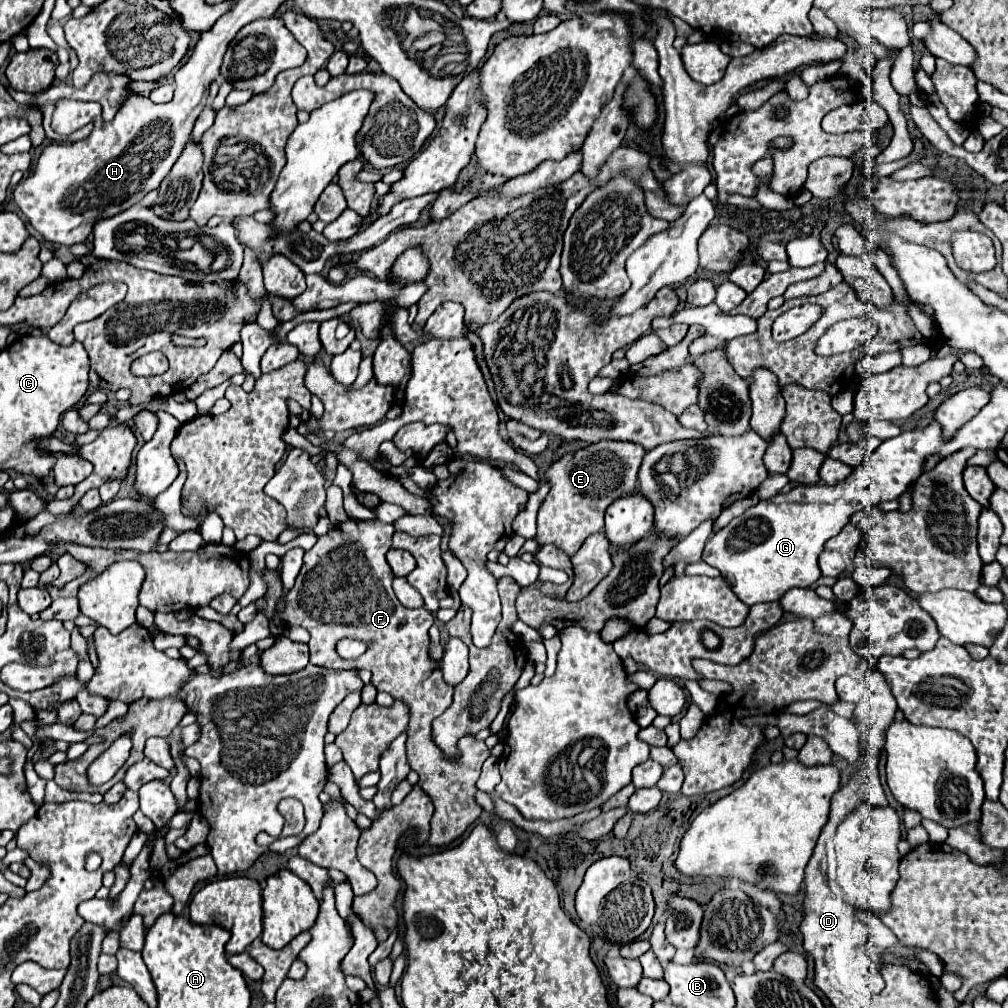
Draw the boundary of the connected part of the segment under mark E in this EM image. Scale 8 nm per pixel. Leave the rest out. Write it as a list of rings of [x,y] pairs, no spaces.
[[[598,442],[578,452],[566,454],[562,460],[554,462],[546,474],[546,480],[552,484],[552,488],[538,510],[536,542],[556,542],[568,556],[572,556],[590,534],[596,534],[604,528],[604,512],[610,506],[610,502],[614,502],[614,498],[618,498],[620,494],[634,492],[644,454],[646,450],[632,442]]]

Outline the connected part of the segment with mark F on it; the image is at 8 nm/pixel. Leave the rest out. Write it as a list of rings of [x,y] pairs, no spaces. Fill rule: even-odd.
[[[348,518],[342,524],[336,524],[328,534],[318,538],[314,548],[310,548],[304,556],[302,574],[296,578],[294,590],[286,596],[286,610],[282,612],[282,620],[286,626],[302,626],[310,632],[310,662],[316,666],[324,666],[330,670],[370,670],[372,672],[372,684],[380,692],[388,692],[396,700],[404,700],[410,706],[410,724],[408,734],[410,740],[406,742],[408,748],[408,764],[412,770],[418,772],[420,780],[418,786],[424,790],[424,794],[430,796],[434,804],[434,816],[432,816],[432,834],[428,844],[430,846],[448,846],[450,842],[458,840],[466,828],[482,814],[482,808],[476,804],[476,780],[480,776],[480,768],[484,760],[488,758],[488,748],[482,740],[476,740],[474,736],[462,736],[458,740],[458,748],[462,752],[462,758],[458,764],[446,764],[446,758],[438,752],[438,746],[432,742],[432,722],[436,716],[440,716],[450,704],[454,686],[446,684],[442,678],[440,662],[432,662],[428,656],[428,628],[434,624],[434,616],[426,608],[404,608],[392,590],[394,574],[386,562],[386,552],[392,546],[394,526],[384,524],[380,520],[376,522],[364,522]],[[342,638],[360,638],[372,642],[372,648],[358,658],[356,662],[346,662],[338,658],[334,644]]]

